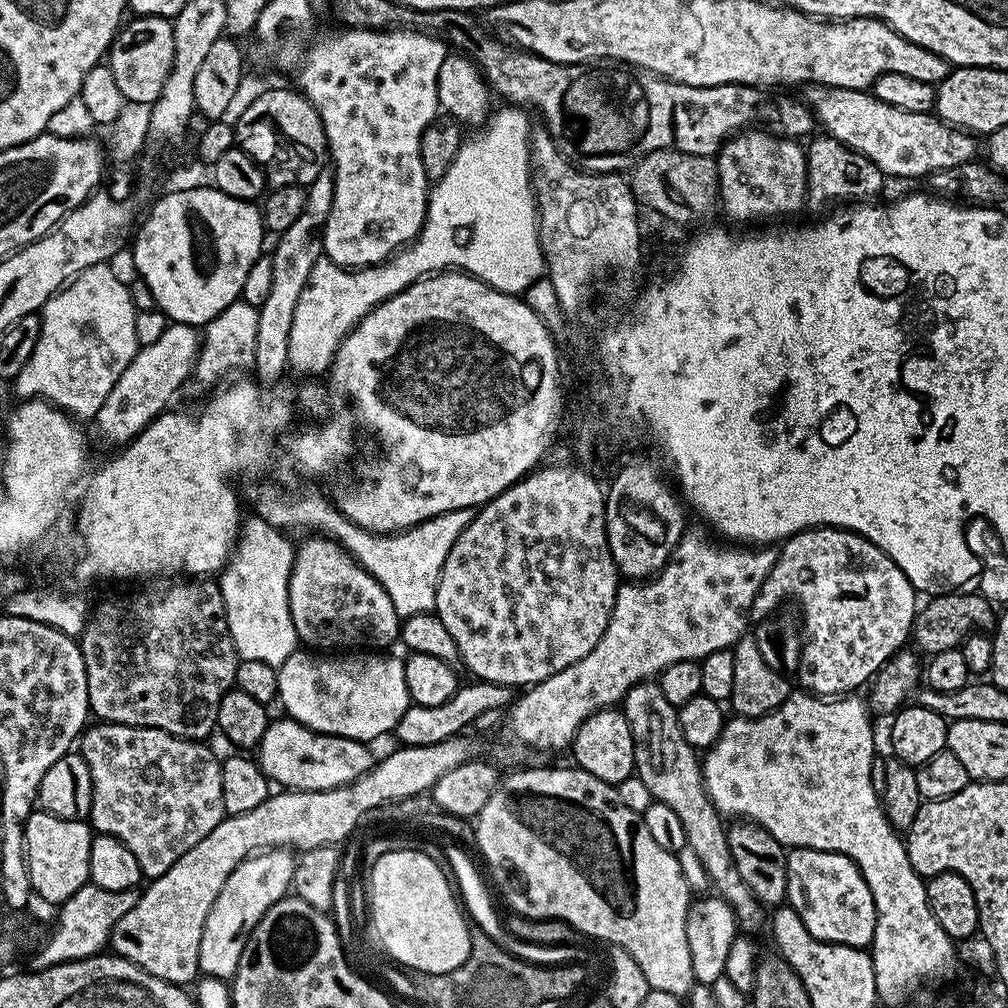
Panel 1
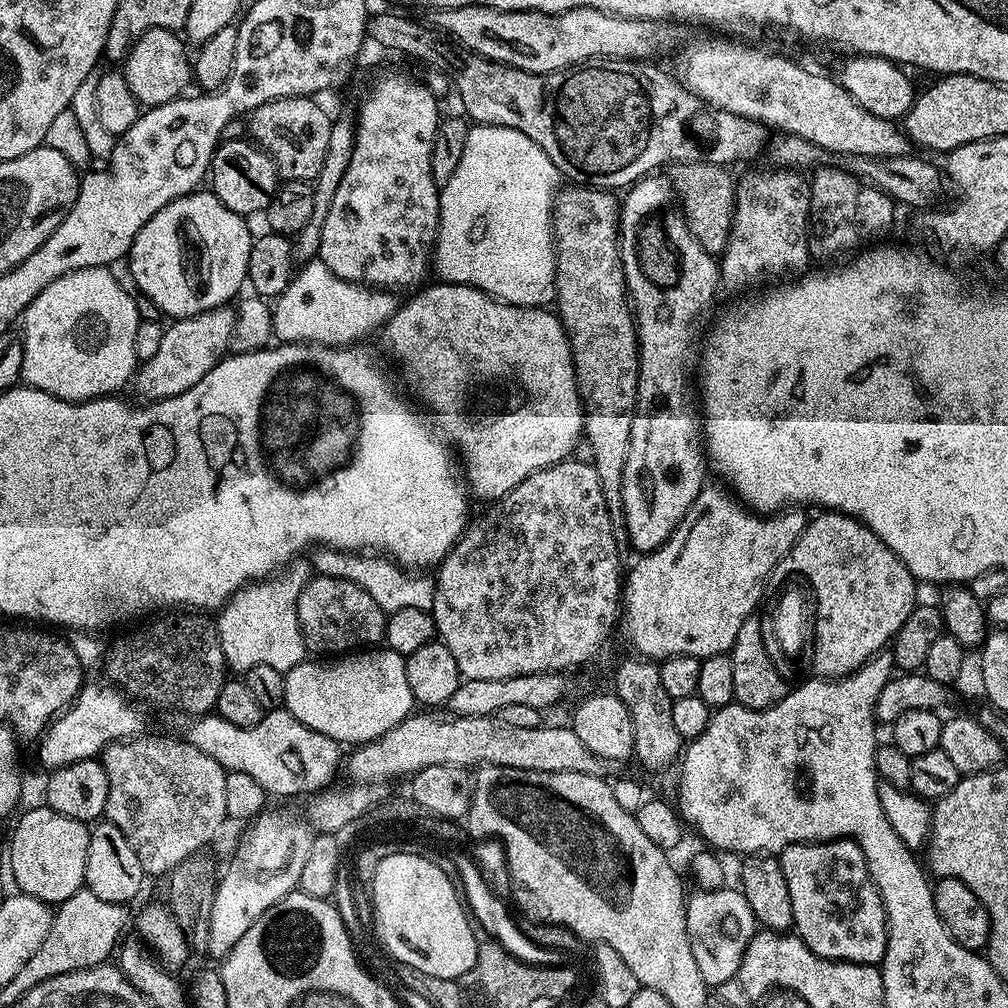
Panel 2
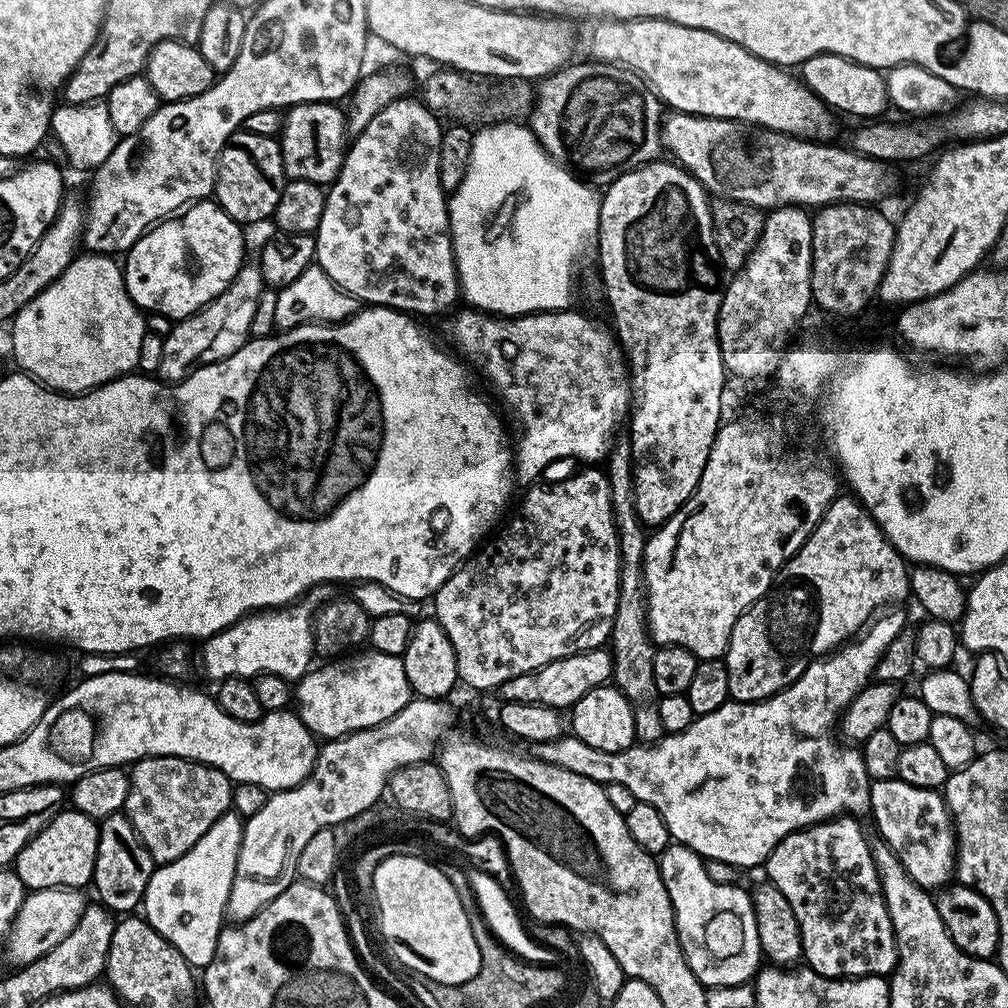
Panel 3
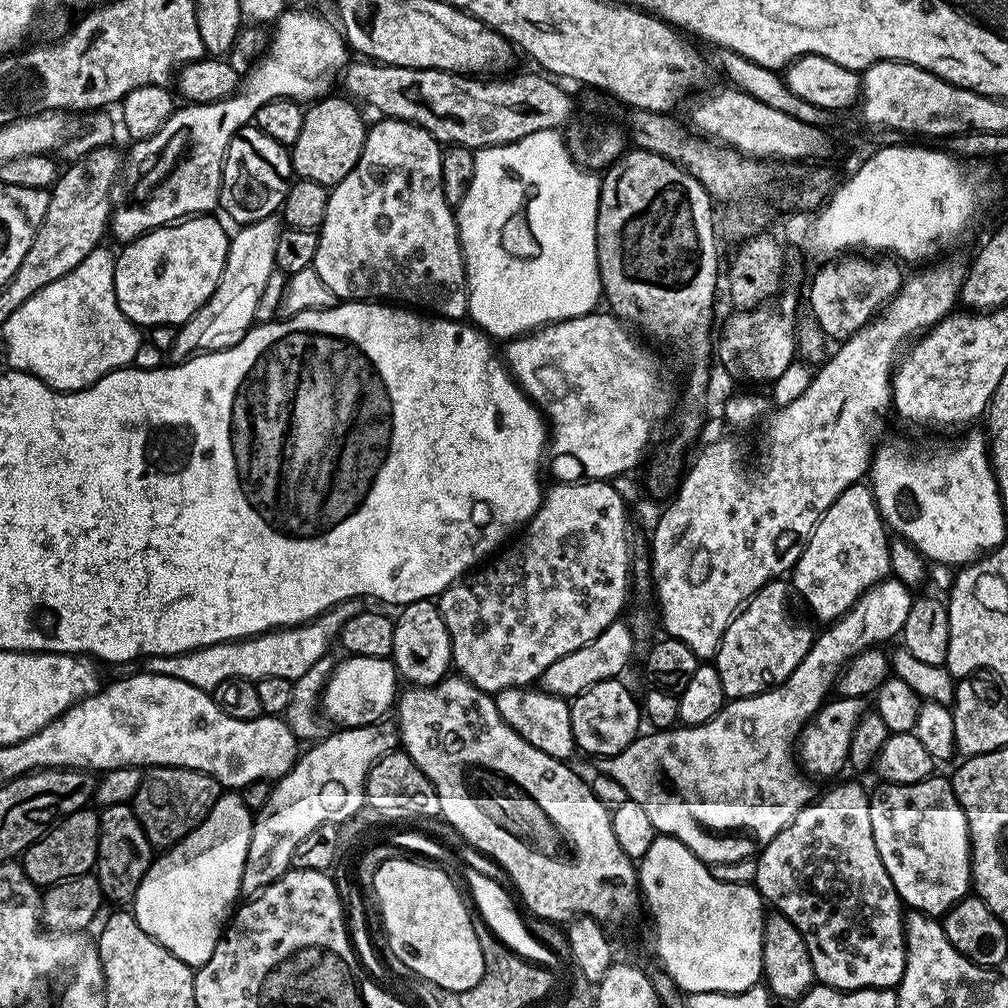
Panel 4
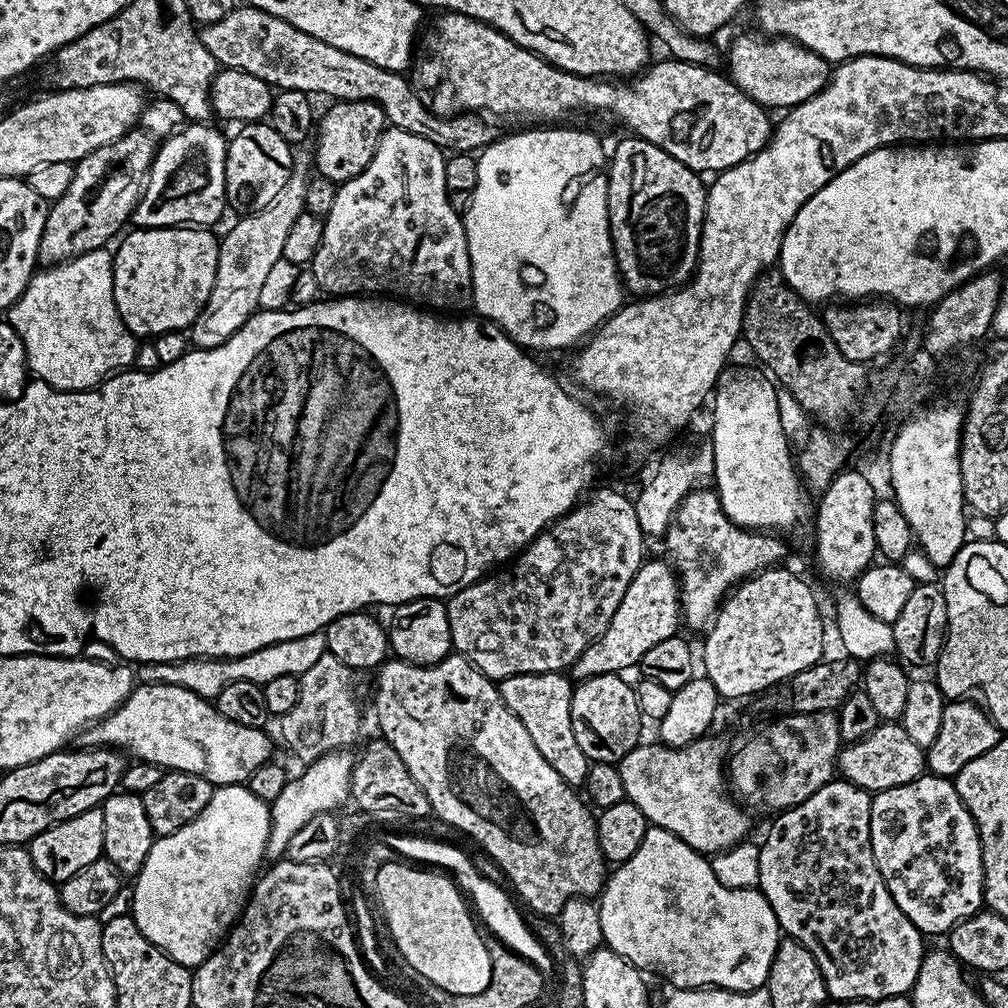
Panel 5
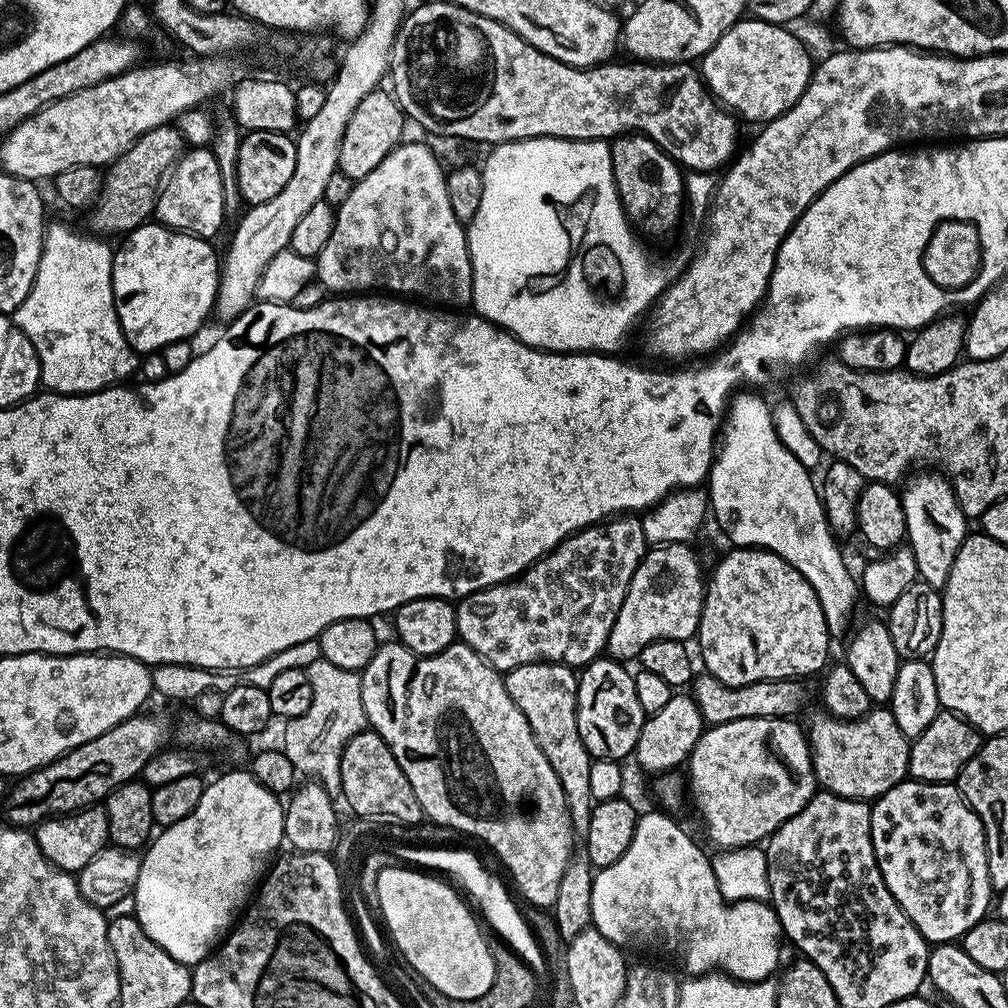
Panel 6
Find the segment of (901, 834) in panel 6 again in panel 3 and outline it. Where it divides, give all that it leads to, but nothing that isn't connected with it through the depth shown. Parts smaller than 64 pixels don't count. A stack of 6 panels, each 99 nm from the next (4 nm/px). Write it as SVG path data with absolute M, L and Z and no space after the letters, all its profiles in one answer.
M876 778L871 781L870 817L880 831L879 839L902 862L906 874L925 890L939 890L953 879L956 870L956 829L952 827L952 816L948 813L943 795L935 788L910 786L899 778Z

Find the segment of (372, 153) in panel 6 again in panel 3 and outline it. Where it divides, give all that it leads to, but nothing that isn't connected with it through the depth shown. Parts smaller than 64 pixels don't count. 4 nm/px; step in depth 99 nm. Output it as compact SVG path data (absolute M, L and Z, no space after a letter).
M336 102L293 104L283 113L283 127L278 133L278 141L288 180L305 180L328 186L340 173L344 153L350 143L346 112L340 107Z

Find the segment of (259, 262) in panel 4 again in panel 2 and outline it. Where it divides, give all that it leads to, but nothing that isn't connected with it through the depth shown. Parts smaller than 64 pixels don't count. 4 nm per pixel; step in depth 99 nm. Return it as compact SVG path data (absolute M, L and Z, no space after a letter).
M232 306L212 308L196 316L185 316L172 324L160 336L156 349L148 361L141 363L134 373L134 385L145 401L165 400L190 390L208 373L216 361L223 360L232 343L236 310Z

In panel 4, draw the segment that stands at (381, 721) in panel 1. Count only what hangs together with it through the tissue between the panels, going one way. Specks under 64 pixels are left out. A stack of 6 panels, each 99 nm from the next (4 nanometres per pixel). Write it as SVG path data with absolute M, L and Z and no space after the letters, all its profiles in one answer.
M365 656L343 657L325 682L320 694L319 707L323 715L329 716L340 728L361 728L385 719L388 711L393 711L398 700L398 673L391 659L366 658Z

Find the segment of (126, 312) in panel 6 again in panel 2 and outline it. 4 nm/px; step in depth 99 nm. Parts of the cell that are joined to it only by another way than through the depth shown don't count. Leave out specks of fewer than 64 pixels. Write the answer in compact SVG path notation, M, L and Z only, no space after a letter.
M211 190L190 192L162 206L162 210L158 210L158 214L154 214L154 218L150 218L142 230L138 230L126 257L132 280L140 287L139 295L153 300L168 318L196 316L200 312L227 305L231 301L228 299L240 287L245 287L248 278L254 232L248 229L247 222L243 215L228 209Z

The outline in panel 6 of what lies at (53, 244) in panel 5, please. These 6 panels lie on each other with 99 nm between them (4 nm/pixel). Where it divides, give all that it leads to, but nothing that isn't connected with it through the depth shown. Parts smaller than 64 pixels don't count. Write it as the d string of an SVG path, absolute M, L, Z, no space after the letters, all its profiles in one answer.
M171 123L142 134L107 167L100 198L87 213L87 229L96 236L104 236L110 232L127 234L140 225L149 223L150 217L156 211L156 198L160 194L166 173L176 167L176 161L185 151L185 138Z

